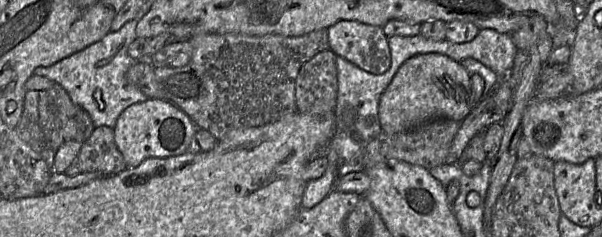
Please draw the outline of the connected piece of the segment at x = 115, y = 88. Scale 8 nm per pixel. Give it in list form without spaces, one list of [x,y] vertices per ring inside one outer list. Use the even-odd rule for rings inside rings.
[[[138,19],[127,22],[118,31],[110,32],[103,39],[85,49],[51,66],[36,68],[34,75],[45,76],[60,84],[71,100],[90,115],[95,127],[104,125],[114,128],[124,109],[148,99],[126,79],[128,69],[136,62],[129,55],[128,49],[130,44],[138,38],[137,23]]]

